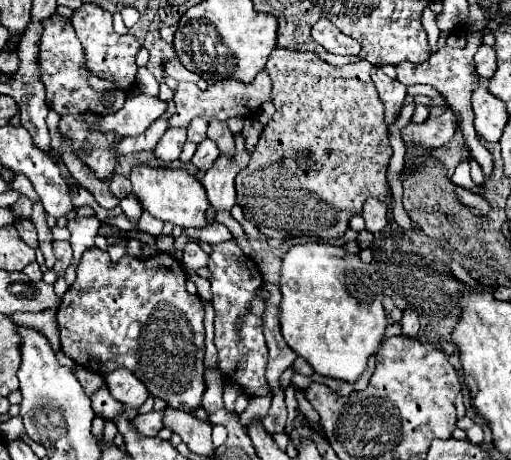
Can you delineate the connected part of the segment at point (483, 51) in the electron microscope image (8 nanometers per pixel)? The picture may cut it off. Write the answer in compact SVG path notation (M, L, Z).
M479 47L479 51L475 53L475 65L477 65L477 75L481 79L491 79L495 73L495 51L493 47Z

